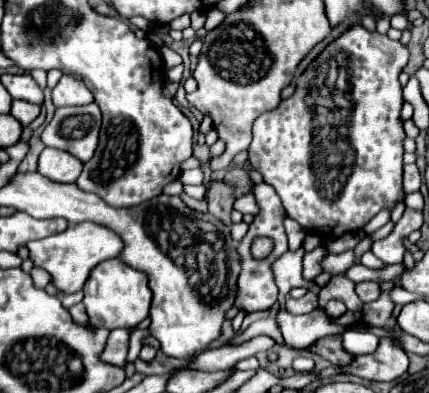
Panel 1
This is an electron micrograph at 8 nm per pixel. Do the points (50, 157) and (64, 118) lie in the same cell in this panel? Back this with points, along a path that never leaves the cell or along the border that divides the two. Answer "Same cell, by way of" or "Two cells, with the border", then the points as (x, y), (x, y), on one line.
Two cells, with the border (45, 147), (66, 150), (67, 152), (69, 152), (70, 155), (76, 156), (79, 160), (81, 160), (81, 162), (84, 163)

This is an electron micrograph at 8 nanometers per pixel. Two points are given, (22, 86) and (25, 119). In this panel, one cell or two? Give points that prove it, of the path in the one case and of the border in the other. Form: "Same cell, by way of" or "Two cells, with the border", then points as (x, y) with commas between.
Two cells, with the border (14, 99), (22, 100), (25, 102), (31, 102), (31, 104), (41, 106)

